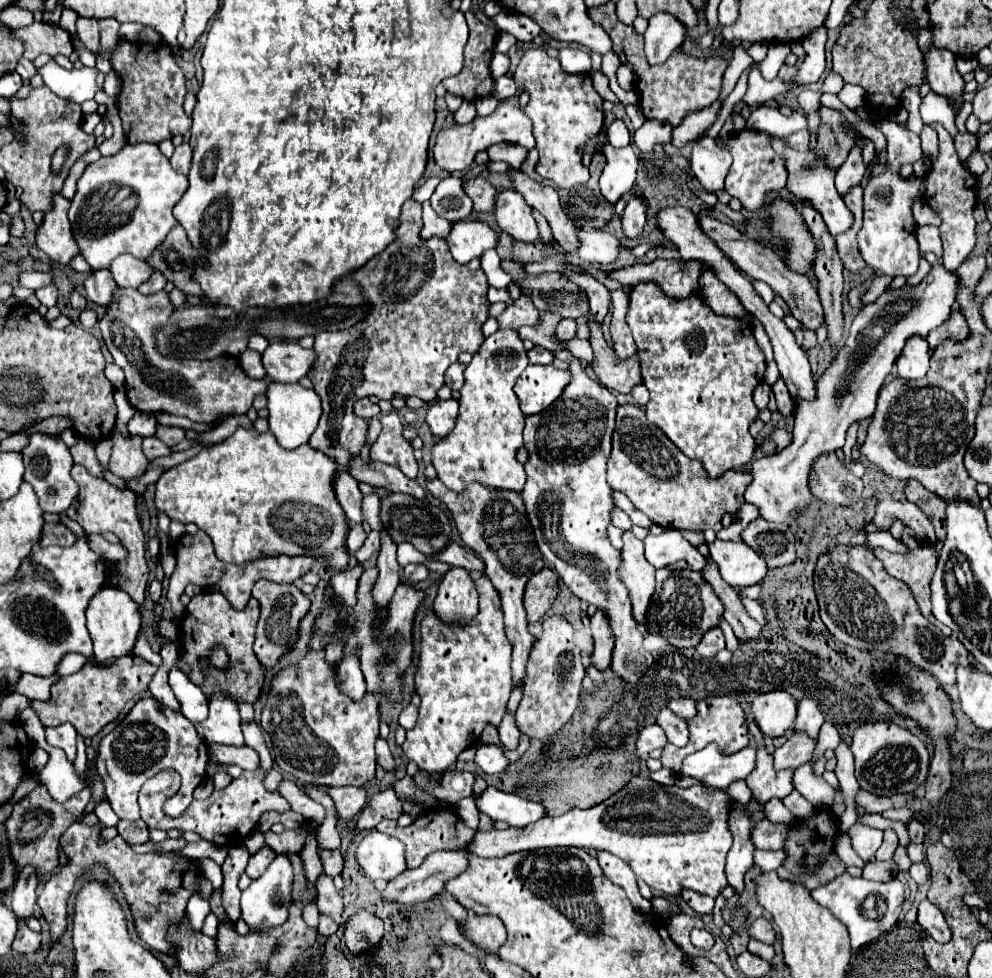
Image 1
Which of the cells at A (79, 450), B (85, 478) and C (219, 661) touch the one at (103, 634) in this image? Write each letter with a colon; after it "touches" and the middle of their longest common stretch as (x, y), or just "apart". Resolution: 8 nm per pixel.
A: apart
B: touches (129, 595)
C: apart

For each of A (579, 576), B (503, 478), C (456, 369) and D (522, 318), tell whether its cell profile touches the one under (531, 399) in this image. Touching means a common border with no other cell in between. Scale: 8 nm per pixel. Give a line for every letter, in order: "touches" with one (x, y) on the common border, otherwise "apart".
A: touches (556, 398)
B: touches (516, 394)
C: apart
D: apart

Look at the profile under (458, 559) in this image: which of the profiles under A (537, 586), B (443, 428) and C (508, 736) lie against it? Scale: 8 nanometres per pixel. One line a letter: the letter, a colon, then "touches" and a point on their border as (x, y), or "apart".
A: apart
B: apart
C: apart

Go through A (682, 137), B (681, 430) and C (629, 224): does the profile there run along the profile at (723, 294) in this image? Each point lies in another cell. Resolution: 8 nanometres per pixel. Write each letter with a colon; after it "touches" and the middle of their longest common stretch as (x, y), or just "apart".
A: apart
B: touches (714, 310)
C: apart

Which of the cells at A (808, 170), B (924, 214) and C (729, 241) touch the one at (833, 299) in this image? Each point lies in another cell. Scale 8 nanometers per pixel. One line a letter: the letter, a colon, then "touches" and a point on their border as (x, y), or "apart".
A: touches (820, 215)
B: apart
C: touches (820, 303)

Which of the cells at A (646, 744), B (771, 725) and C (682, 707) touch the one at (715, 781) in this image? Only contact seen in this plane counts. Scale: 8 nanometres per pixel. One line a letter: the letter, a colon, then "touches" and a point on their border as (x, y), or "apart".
A: apart
B: apart
C: apart

